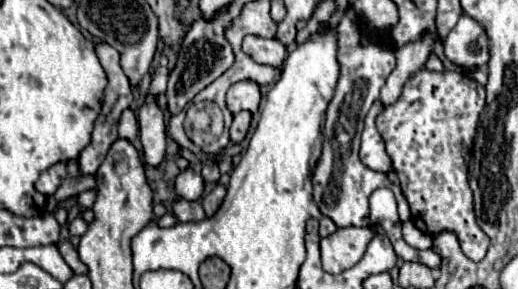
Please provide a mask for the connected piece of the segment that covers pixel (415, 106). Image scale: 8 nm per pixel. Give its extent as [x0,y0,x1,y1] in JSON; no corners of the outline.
[376,69,488,261]

